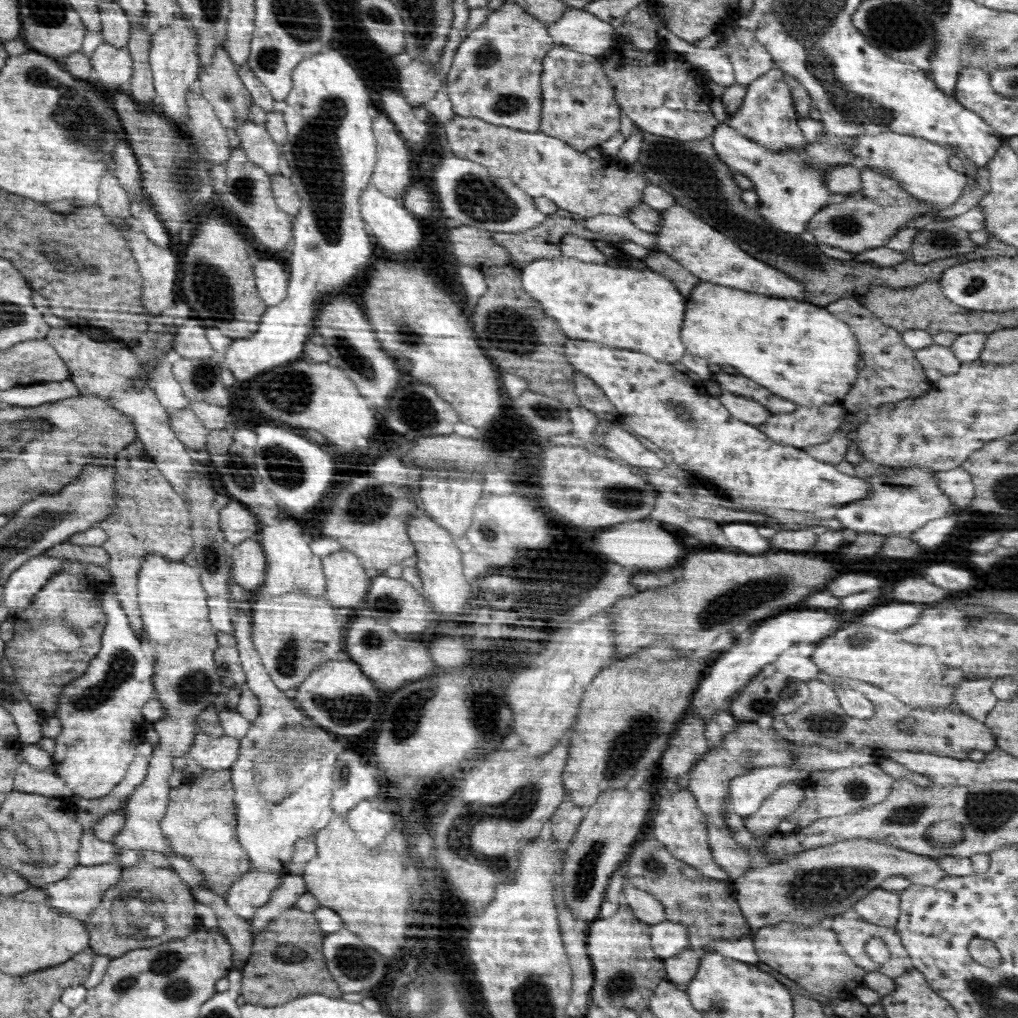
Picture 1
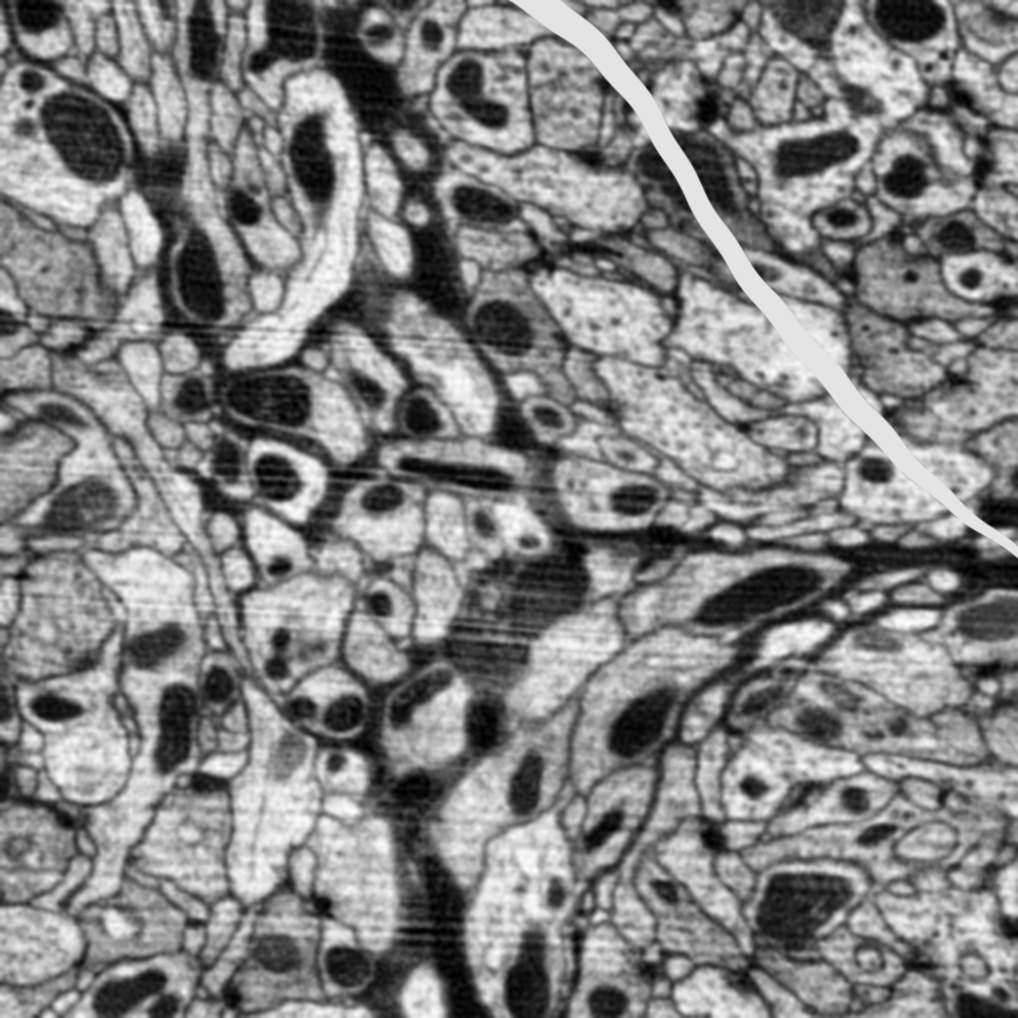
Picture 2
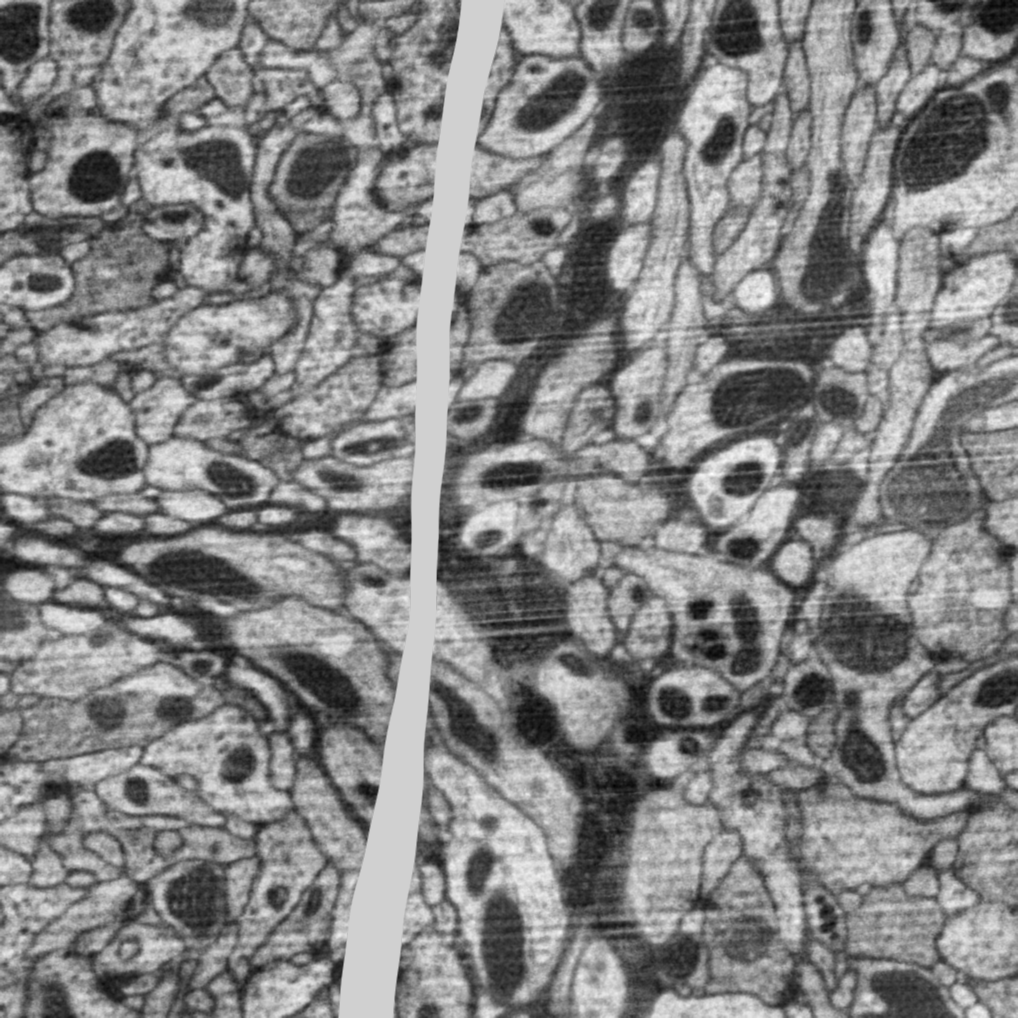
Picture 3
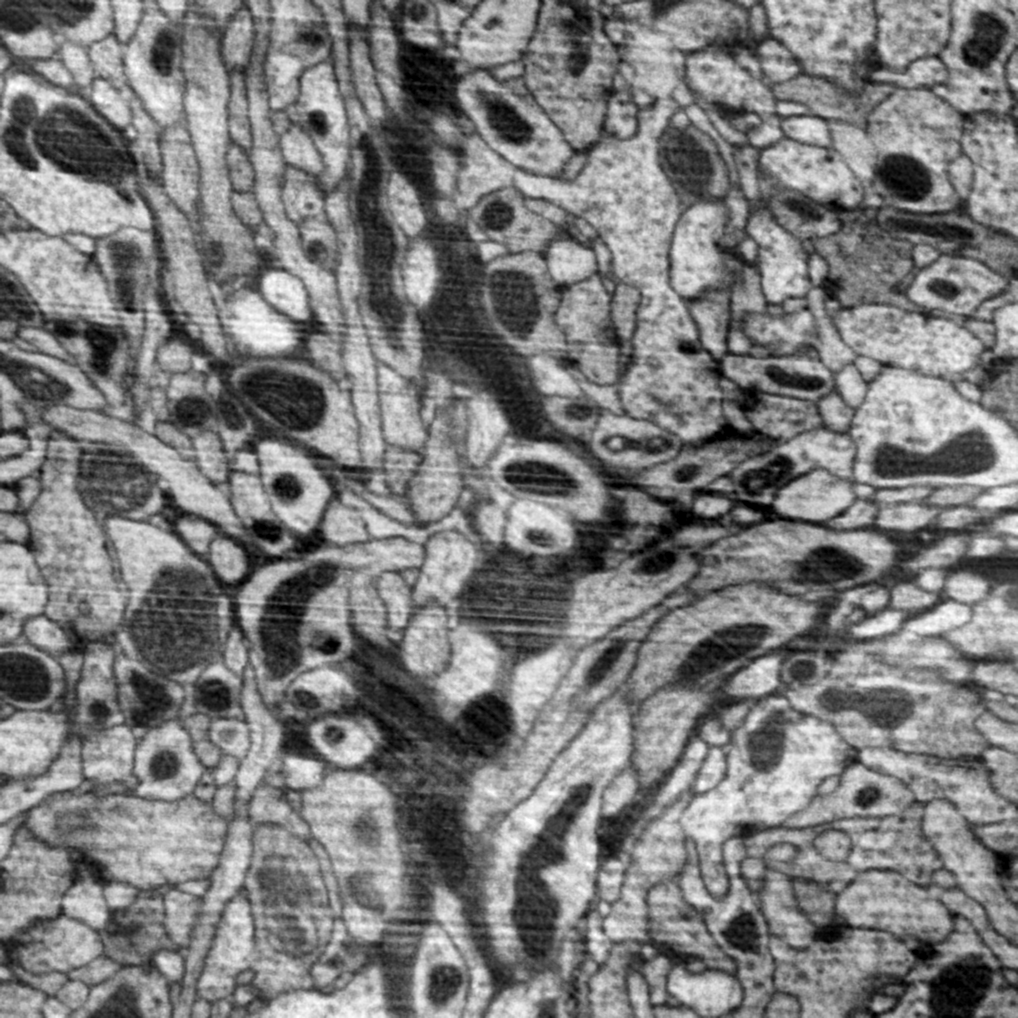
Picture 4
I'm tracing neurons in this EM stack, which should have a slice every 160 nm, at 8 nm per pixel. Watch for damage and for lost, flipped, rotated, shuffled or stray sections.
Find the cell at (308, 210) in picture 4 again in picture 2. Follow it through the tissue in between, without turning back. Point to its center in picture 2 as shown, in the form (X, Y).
(276, 178)

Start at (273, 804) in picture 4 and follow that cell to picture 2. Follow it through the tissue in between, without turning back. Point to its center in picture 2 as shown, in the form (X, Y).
(303, 865)

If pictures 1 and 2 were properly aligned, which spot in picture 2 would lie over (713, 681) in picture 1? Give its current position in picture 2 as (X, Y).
(704, 689)

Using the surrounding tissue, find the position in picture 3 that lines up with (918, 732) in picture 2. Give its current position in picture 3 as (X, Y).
(79, 727)

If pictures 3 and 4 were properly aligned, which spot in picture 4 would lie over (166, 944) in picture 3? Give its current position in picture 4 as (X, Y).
(838, 945)

